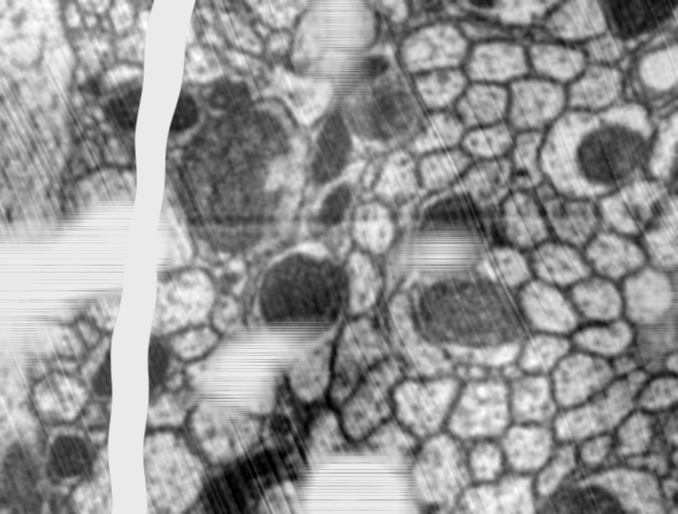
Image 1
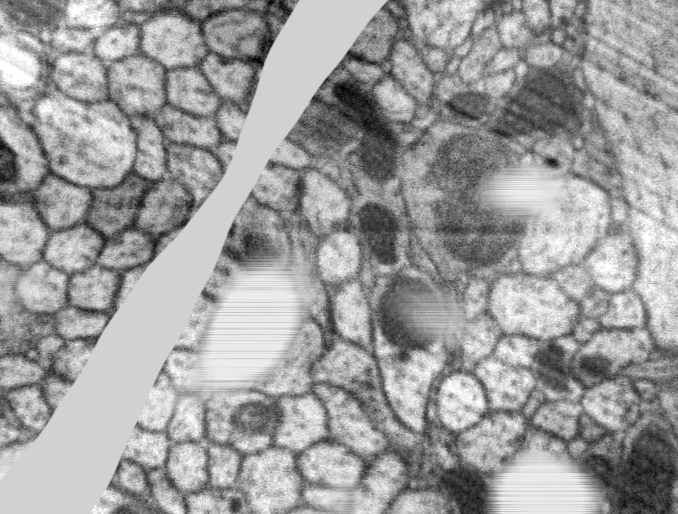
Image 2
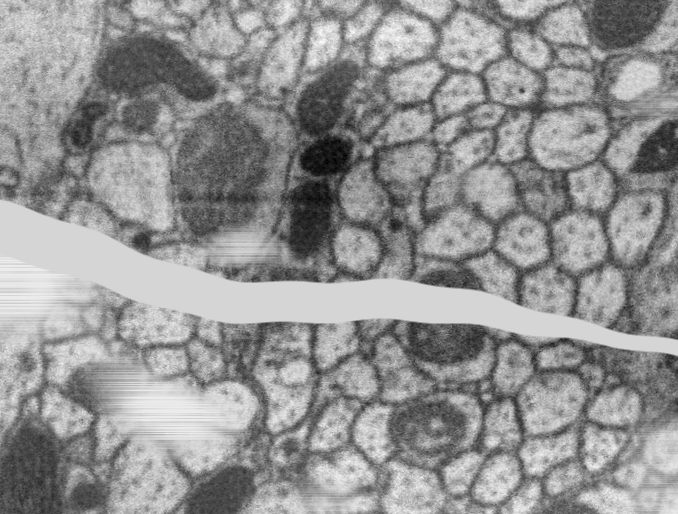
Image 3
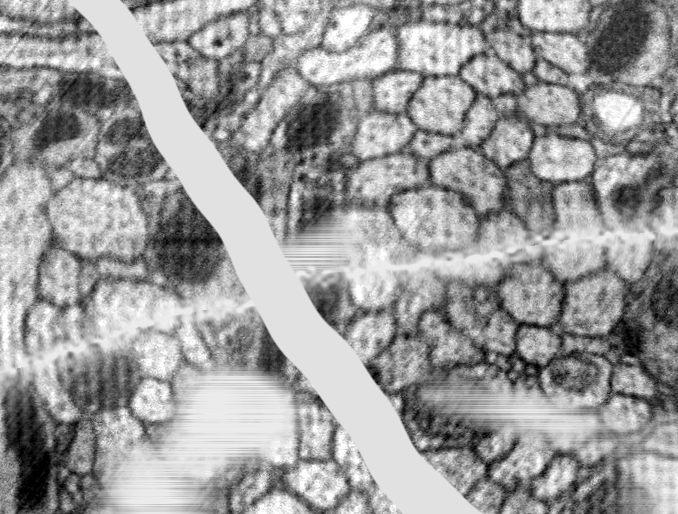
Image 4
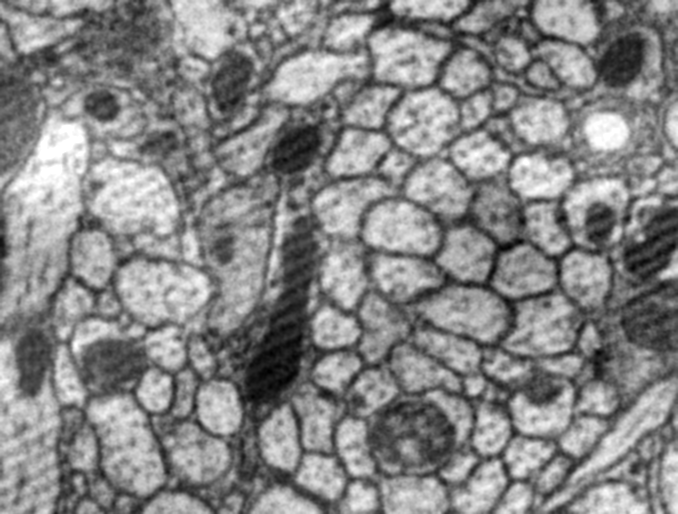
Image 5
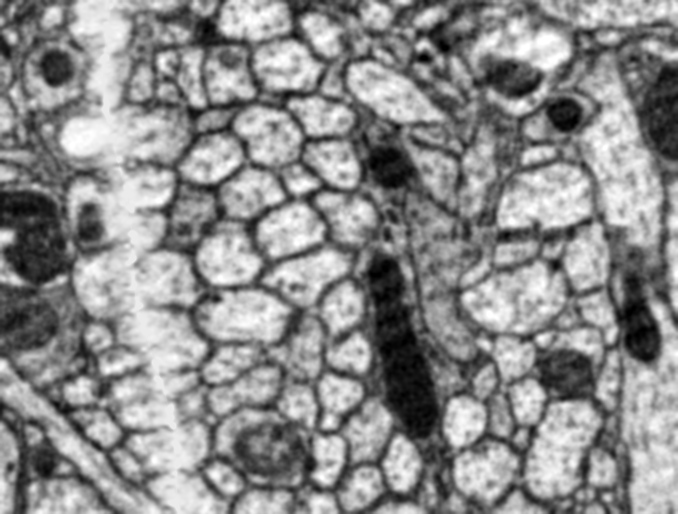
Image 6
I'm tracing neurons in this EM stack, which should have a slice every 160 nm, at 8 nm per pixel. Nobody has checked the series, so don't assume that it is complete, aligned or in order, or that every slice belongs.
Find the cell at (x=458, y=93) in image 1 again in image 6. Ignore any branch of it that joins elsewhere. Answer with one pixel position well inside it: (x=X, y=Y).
(x=319, y=117)

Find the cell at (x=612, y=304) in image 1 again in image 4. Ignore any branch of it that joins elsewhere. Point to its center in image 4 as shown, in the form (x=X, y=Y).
(x=532, y=297)

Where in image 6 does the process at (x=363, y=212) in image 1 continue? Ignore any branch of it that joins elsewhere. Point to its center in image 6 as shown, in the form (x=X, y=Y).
(x=351, y=355)

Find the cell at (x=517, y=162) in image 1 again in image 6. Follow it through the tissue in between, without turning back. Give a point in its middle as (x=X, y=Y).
(x=214, y=157)

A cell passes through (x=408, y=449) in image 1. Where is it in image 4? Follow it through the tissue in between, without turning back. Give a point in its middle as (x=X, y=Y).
(x=320, y=483)

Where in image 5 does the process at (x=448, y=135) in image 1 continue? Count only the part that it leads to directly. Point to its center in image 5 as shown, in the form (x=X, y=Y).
(x=357, y=152)

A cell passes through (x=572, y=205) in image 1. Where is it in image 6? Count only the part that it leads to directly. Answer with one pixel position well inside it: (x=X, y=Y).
(x=194, y=208)

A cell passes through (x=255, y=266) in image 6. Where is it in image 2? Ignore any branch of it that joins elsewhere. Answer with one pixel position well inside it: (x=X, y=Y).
(x=127, y=249)

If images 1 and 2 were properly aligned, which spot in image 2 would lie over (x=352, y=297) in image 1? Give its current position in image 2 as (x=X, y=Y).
(x=354, y=309)

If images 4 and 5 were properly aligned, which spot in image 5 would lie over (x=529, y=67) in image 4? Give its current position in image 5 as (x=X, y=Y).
(x=530, y=71)

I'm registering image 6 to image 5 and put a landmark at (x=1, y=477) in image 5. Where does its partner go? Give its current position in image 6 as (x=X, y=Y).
(x=677, y=486)

